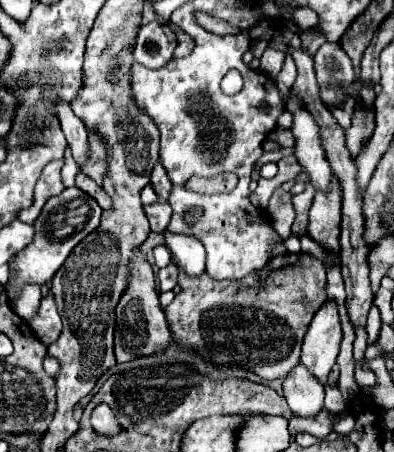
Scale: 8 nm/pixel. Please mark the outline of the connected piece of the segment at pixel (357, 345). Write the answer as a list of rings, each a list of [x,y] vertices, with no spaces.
[[[354,328],[356,340],[354,340],[354,360],[362,360],[364,350],[366,350],[366,328]]]

